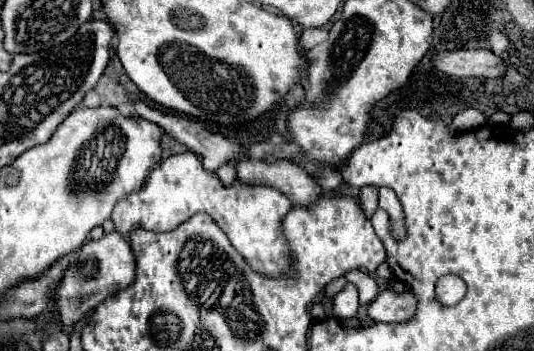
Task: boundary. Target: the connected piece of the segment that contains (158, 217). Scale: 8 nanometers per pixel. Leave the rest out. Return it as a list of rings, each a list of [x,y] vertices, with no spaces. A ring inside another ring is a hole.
[[[184,151],[160,161],[138,193],[130,193],[116,203],[110,219],[116,231],[126,237],[136,225],[150,231],[172,231],[192,215],[208,213],[256,273],[278,277],[292,267],[292,261],[288,261],[288,245],[280,231],[282,219],[290,209],[290,199],[278,189],[242,183],[240,179],[226,187],[216,173],[204,171],[200,159],[192,151]]]

